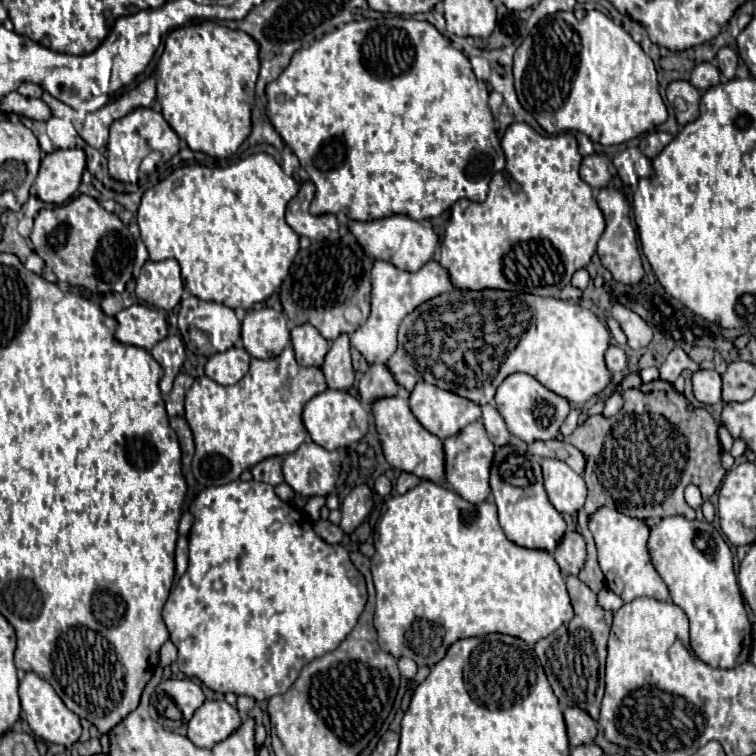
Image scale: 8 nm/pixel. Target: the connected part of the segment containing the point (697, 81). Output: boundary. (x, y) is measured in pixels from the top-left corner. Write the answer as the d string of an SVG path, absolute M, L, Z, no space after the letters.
M700 64L692 70L692 78L690 78L690 84L700 90L700 92L706 92L708 88L720 84L720 72L714 64Z

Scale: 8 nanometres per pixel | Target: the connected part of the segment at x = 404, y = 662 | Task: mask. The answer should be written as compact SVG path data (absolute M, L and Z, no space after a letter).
M400 658L398 660L398 666L400 666L400 674L408 680L412 680L416 676L416 662L414 660L408 660L408 658Z

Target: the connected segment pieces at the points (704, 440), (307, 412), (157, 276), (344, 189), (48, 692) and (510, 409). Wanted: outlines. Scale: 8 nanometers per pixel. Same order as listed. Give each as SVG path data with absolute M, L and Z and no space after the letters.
M654 380L650 384L642 384L640 388L624 392L624 408L616 416L612 418L602 418L600 414L590 416L568 438L564 438L564 442L576 446L586 458L584 480L588 486L588 500L584 508L578 512L578 526L586 542L587 558L578 577L596 594L605 587L605 578L598 563L595 542L593 539L586 539L588 538L588 516L592 516L596 508L600 506L616 508L620 512L628 512L628 516L632 518L646 520L646 522L654 522L672 514L682 514L688 520L694 520L694 510L688 504L684 504L684 488L688 484L694 484L700 488L702 498L708 500L716 492L716 488L720 486L726 474L726 470L722 468L718 422L704 408L696 408L694 412L690 412L686 406L688 406L688 400L682 394L678 394L672 384L664 380Z
M324 390L322 394L314 396L304 406L302 420L304 420L304 426L310 438L328 450L348 448L356 444L368 432L368 410L362 406L358 398L354 398L348 392L340 392L340 390Z
M148 260L142 266L142 274L136 282L135 289L136 296L142 302L160 310L172 310L180 302L182 292L184 282L176 260L162 260L162 262Z
M402 16L348 22L332 34L326 34L320 42L296 52L288 68L266 86L266 98L266 114L272 126L282 136L286 146L290 146L290 150L298 156L300 166L308 172L310 180L316 186L316 196L310 204L310 212L314 216L344 212L350 220L376 220L392 214L406 214L414 220L436 218L460 198L484 202L484 196L488 196L488 184L492 176L504 168L504 152L496 136L492 112L488 108L488 88L480 86L480 82L476 80L470 60L460 50L456 50L450 44L450 40L446 40L430 22L420 22Z
M34 672L24 674L24 678L20 680L20 702L22 702L24 718L36 738L50 744L62 744L62 746L70 746L80 738L82 734L80 718L74 712L70 712L60 700L60 696L54 692L54 688Z
M510 374L496 392L496 406L498 412L502 414L502 418L506 420L508 430L524 440L526 444L534 442L534 440L552 440L558 436L558 430L564 422L564 418L570 412L570 404L568 400L564 400L562 396L550 392L548 388L544 388L536 378L532 378L530 374Z

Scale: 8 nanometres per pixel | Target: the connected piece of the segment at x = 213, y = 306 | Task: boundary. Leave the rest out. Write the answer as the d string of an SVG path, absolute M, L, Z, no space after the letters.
M184 294L180 302L178 330L182 336L188 336L188 340L196 346L198 352L208 352L208 356L212 352L226 352L240 340L240 320L236 318L232 308L216 302L202 302L192 294Z

